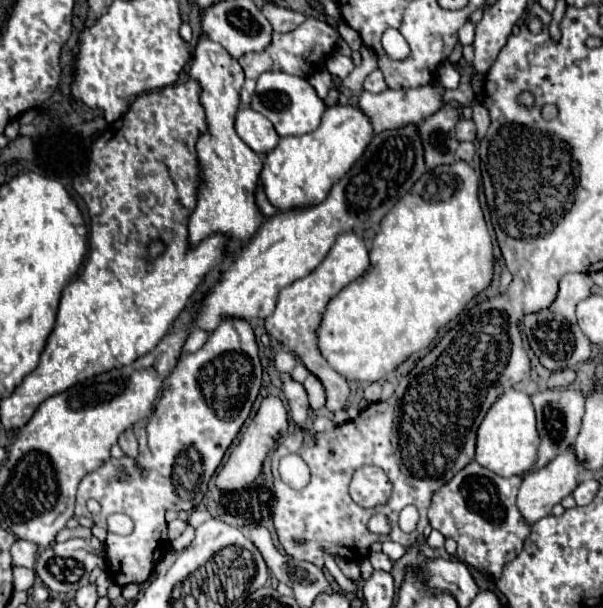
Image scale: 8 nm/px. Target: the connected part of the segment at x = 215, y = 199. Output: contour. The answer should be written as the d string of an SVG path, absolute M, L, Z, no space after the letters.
M206 36L194 48L190 76L202 86L202 106L206 108L208 130L200 136L196 150L202 166L202 184L198 188L198 206L190 216L190 244L198 244L202 238L222 232L230 238L228 252L236 252L242 248L246 240L258 230L262 224L262 214L254 202L254 188L258 184L262 172L262 160L254 154L236 134L234 116L240 108L240 88L244 84L242 66L220 46L208 40Z

